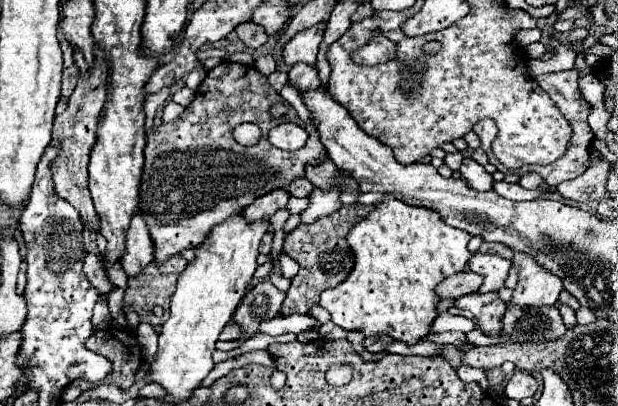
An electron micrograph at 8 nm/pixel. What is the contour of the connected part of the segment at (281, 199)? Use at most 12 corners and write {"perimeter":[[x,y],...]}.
{"perimeter":[[284,189],[256,199],[246,207],[248,221],[270,219],[286,207],[288,193]]}

